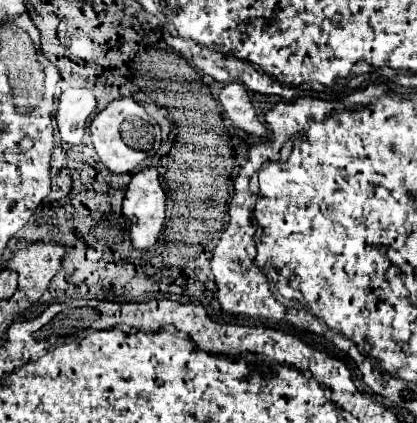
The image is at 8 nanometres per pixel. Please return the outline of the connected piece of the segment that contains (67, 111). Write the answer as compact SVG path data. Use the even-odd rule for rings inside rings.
M70 88L64 90L58 98L56 106L56 124L60 136L68 144L80 144L86 124L96 110L96 96L86 88Z

